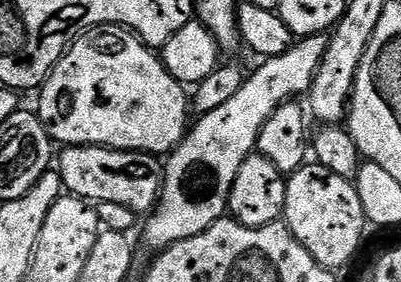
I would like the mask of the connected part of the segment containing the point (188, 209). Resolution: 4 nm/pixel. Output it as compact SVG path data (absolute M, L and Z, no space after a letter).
M327 35L300 38L292 47L285 50L281 56L270 56L263 61L261 68L256 68L247 75L242 90L230 98L218 110L210 110L199 117L200 121L193 123L181 144L167 157L164 169L163 192L156 203L156 207L147 217L148 225L144 228L144 244L152 254L164 252L170 246L182 242L186 238L194 238L202 234L214 222L225 219L228 212L230 190L234 186L234 178L238 178L238 170L242 170L242 162L256 152L258 134L262 134L262 126L280 106L287 100L296 100L300 95L311 93L320 63L328 50Z

